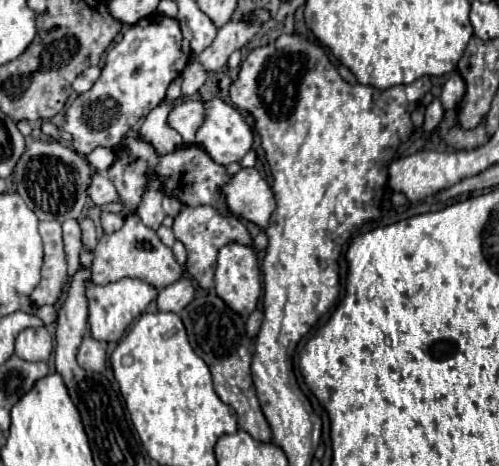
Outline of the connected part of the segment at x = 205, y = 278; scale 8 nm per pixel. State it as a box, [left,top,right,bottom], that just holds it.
[174,205,252,289]

